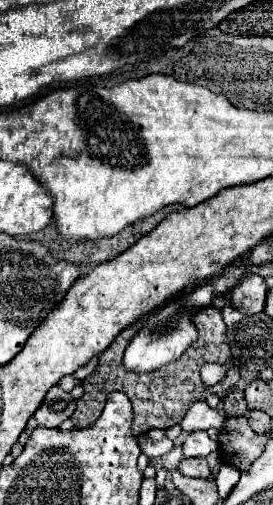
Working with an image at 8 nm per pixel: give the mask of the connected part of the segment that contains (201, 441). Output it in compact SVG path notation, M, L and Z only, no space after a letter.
M206 430L190 432L188 438L182 444L184 458L196 458L196 456L208 456L212 450L216 450L218 444L208 436Z

